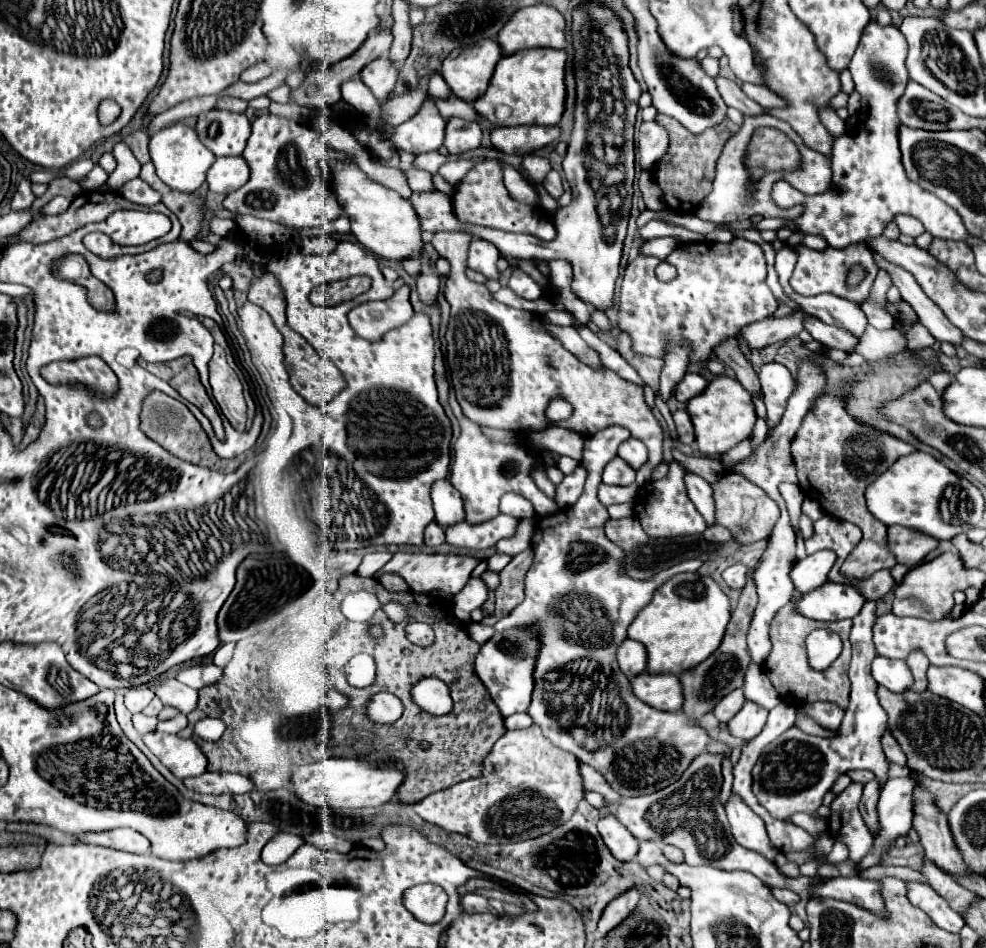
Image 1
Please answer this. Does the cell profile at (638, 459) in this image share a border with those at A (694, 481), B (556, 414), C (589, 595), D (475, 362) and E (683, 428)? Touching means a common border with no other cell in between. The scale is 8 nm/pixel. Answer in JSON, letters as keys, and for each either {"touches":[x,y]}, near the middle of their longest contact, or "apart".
{"A":"apart","B":"apart","C":{"touches":[620,445]},"D":{"touches":[646,448]},"E":"apart"}

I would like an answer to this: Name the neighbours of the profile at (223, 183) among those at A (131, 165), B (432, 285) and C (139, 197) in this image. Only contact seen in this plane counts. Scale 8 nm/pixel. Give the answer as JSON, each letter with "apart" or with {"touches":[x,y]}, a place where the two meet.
{"A":"apart","B":"apart","C":"apart"}

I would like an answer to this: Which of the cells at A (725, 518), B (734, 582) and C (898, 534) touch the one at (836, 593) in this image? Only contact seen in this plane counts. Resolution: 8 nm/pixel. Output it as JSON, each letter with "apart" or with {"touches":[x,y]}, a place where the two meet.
{"A":"apart","B":"apart","C":"apart"}

